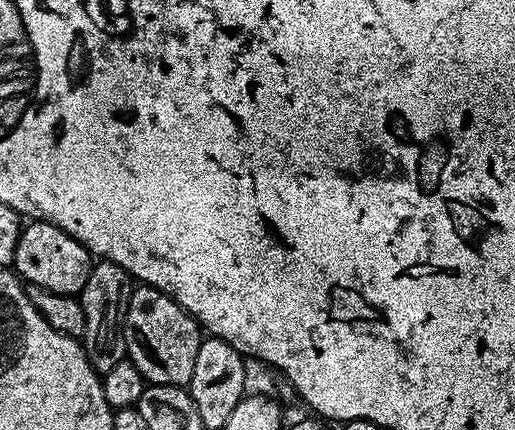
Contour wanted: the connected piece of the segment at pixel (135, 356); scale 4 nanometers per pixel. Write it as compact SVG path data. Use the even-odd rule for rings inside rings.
M136 285L124 310L124 350L126 357L142 373L145 384L187 388L194 377L194 361L202 338L202 328L169 295L153 287Z

